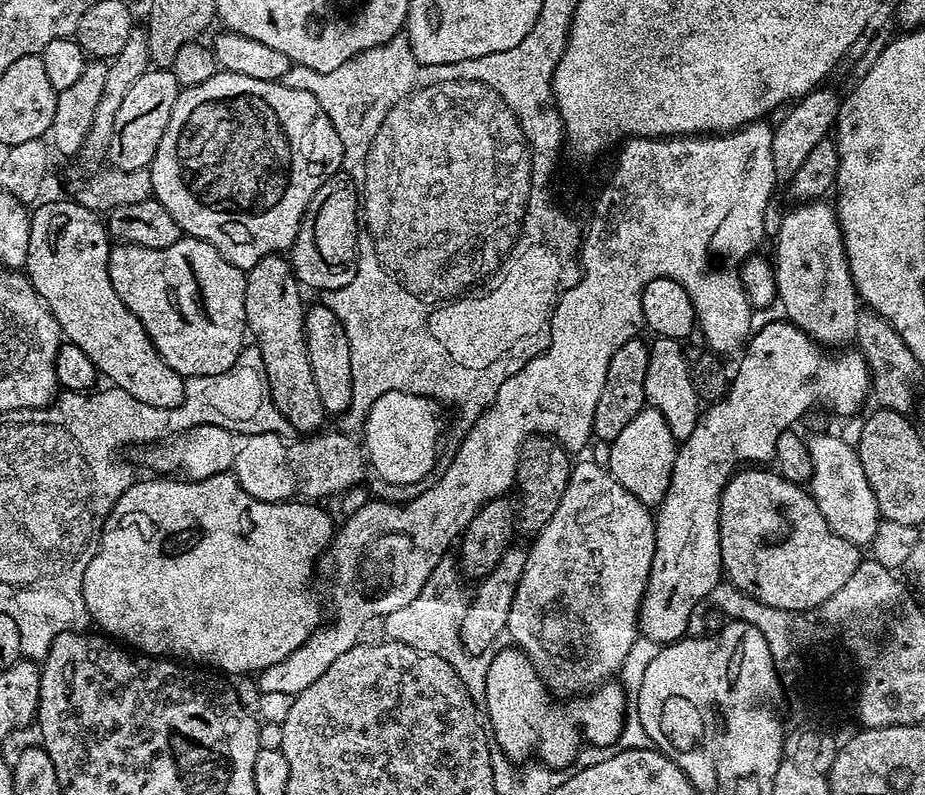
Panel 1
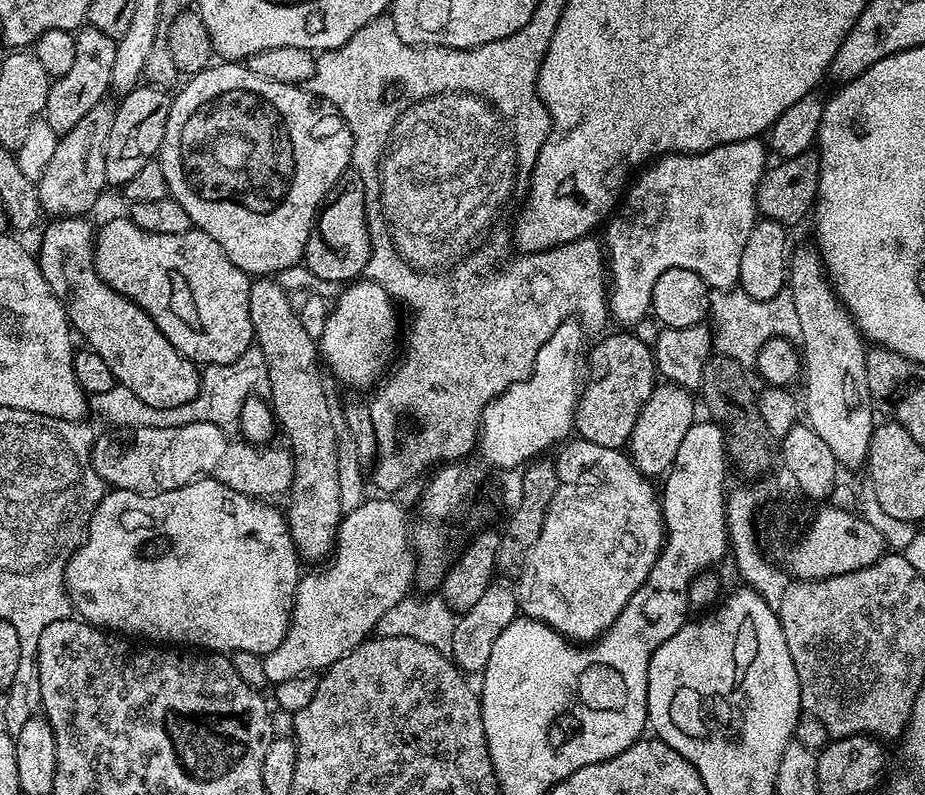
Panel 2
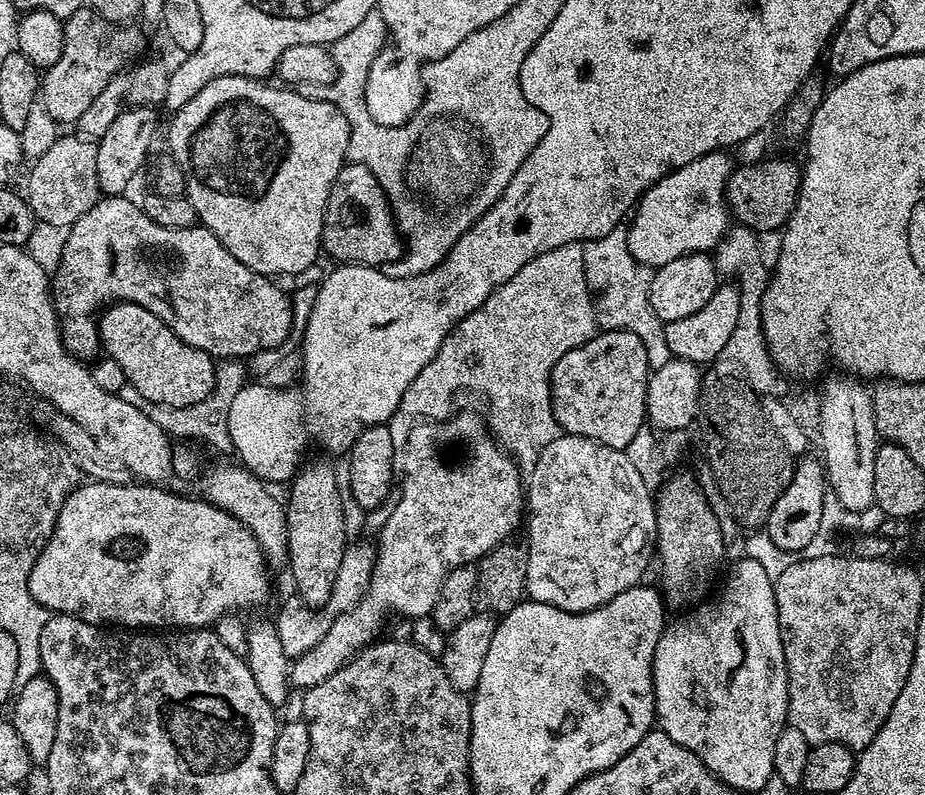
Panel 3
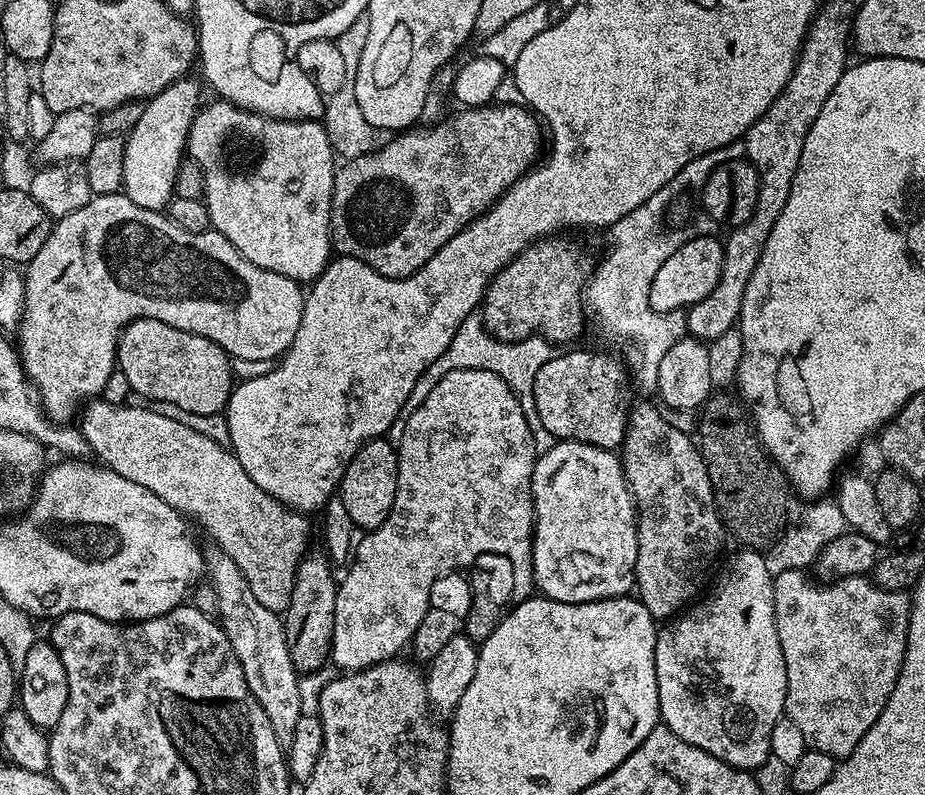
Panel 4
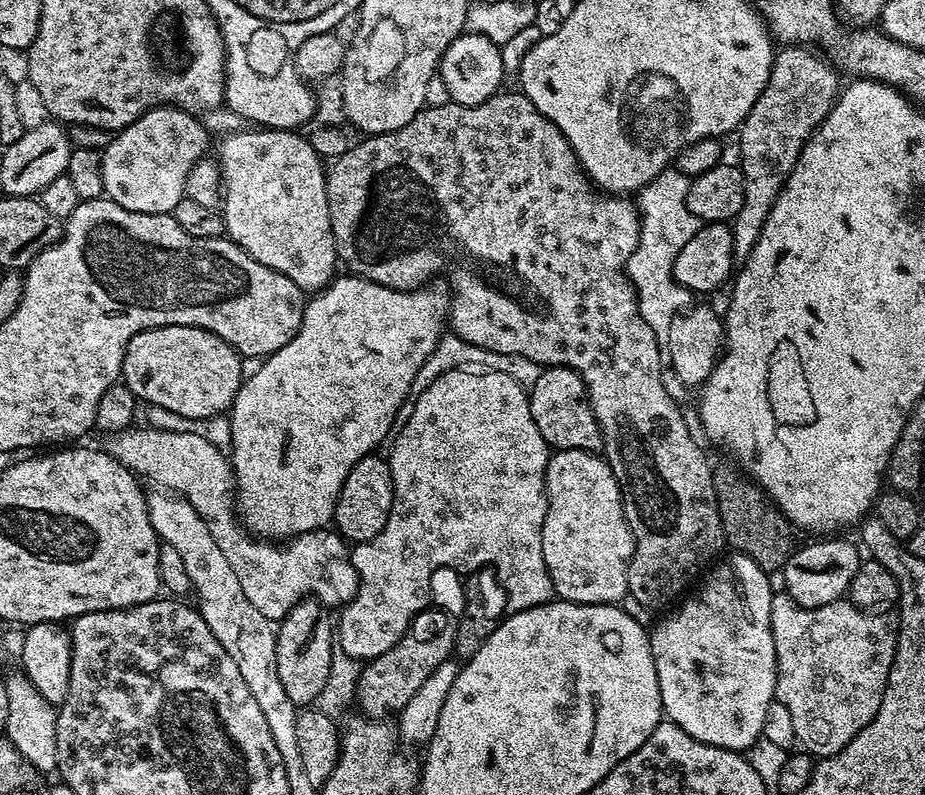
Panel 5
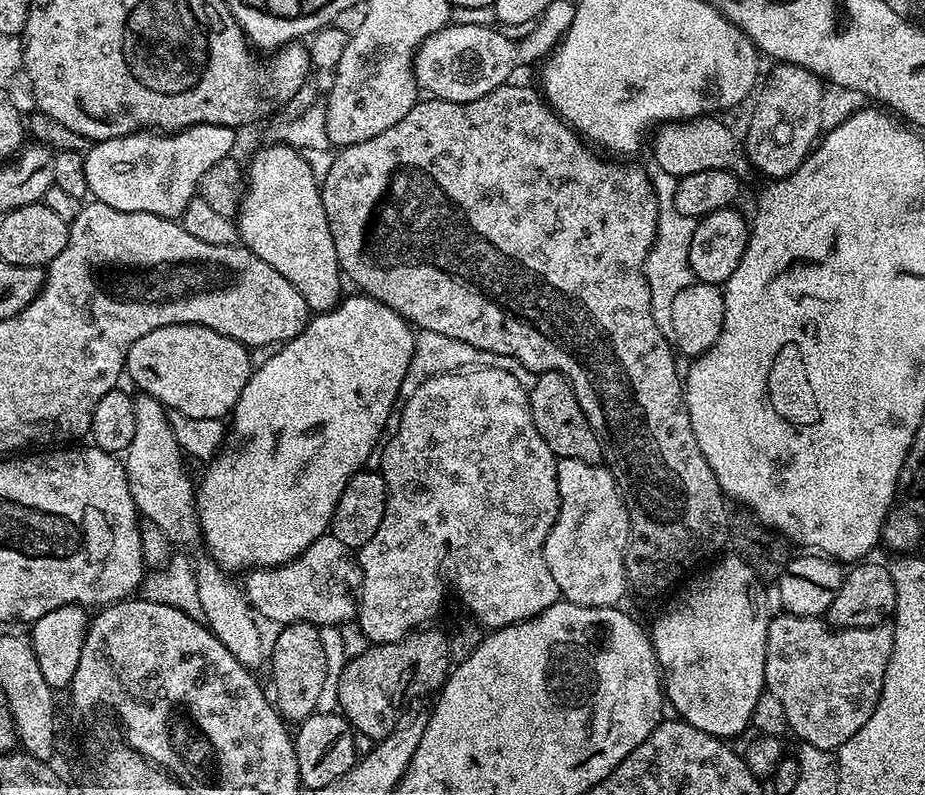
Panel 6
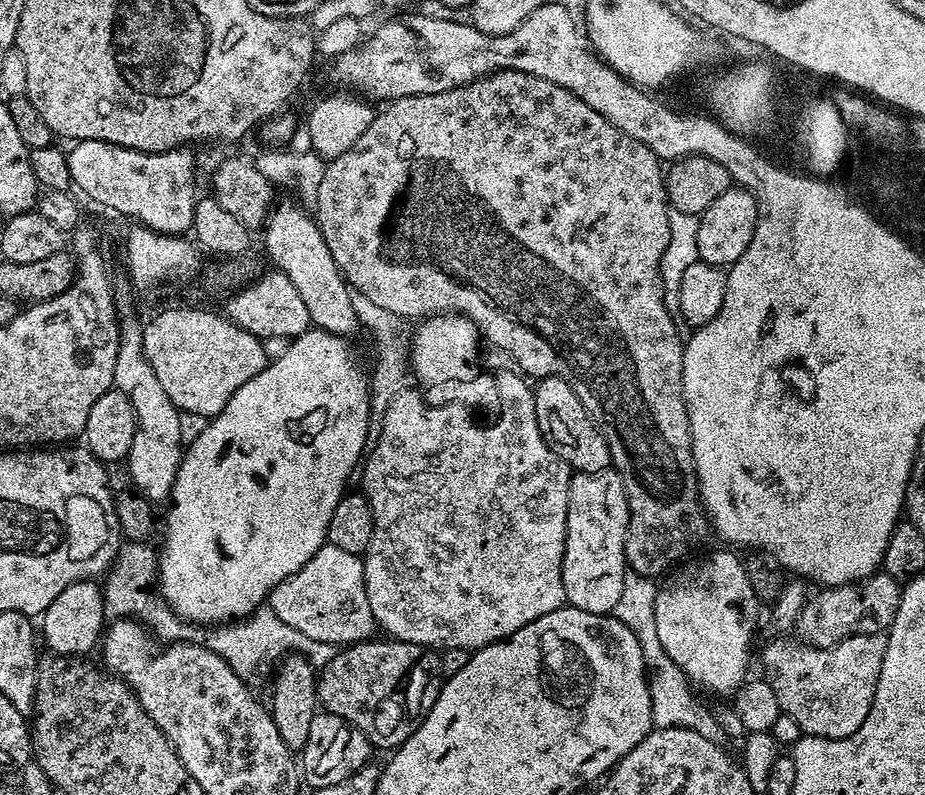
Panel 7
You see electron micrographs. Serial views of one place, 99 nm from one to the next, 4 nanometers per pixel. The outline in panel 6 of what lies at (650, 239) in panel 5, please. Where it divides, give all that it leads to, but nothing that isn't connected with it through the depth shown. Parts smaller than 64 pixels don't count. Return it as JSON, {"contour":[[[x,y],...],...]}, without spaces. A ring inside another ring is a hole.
{"contour":[[[662,186],[656,188],[656,201],[660,209],[658,210],[658,226],[656,227],[656,237],[650,248],[650,254],[644,263],[644,273],[648,279],[650,286],[650,294],[652,295],[652,313],[654,318],[662,326],[671,325],[670,306],[674,302],[680,290],[686,290],[686,286],[694,283],[692,275],[692,267],[690,266],[690,238],[694,238],[694,230],[696,229],[697,217],[682,214],[682,210],[678,210],[678,206],[674,206],[674,191],[664,189]]]}

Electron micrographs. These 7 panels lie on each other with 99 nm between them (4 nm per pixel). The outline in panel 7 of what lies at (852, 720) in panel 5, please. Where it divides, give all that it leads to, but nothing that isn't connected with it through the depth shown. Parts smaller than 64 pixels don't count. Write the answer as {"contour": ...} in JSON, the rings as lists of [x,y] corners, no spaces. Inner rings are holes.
{"contour":[[[887,635],[845,636],[829,648],[780,639],[767,641],[763,675],[774,690],[781,713],[789,715],[806,736],[841,740],[854,734],[870,714]]]}

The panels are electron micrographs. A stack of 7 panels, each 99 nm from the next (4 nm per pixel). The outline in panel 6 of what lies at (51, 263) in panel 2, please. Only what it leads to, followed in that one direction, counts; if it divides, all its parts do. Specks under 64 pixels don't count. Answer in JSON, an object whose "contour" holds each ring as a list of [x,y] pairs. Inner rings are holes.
{"contour":[[[171,324],[158,330],[150,330],[150,334],[142,334],[142,338],[138,338],[134,346],[130,346],[126,376],[140,387],[139,391],[143,395],[153,396],[165,409],[181,412],[190,418],[219,420],[227,417],[236,407],[246,382],[252,377],[254,363],[252,364],[248,355],[250,352],[245,345],[234,338],[226,338],[206,326]]]}

